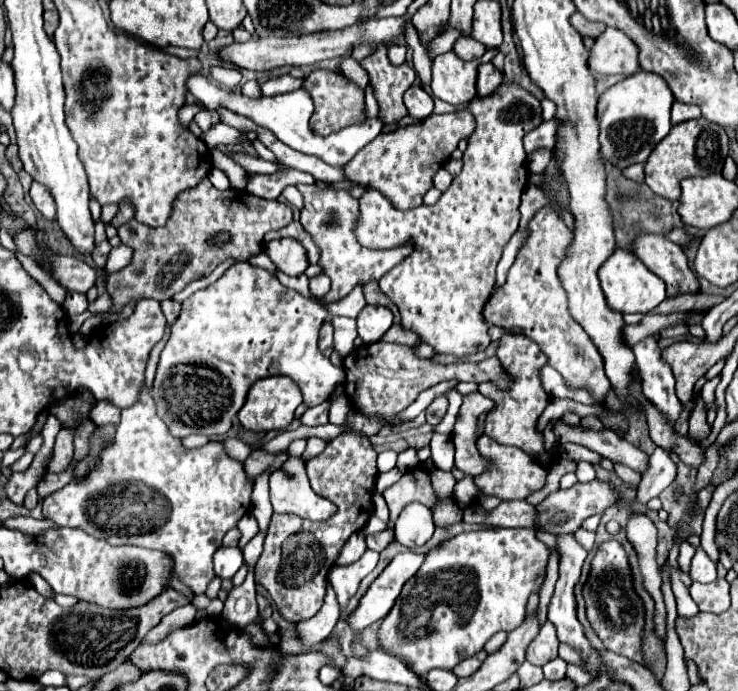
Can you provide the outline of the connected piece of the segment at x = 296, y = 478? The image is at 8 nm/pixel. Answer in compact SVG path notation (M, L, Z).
M297 457L269 477L269 493L275 513L293 513L311 521L325 521L335 513L335 505L311 489L305 463Z

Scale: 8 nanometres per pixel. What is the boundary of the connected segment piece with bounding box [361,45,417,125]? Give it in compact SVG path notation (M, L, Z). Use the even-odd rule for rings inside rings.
M377 45L377 49L361 61L361 67L369 73L369 85L373 87L375 99L379 103L379 115L383 125L399 123L407 117L403 105L403 93L413 85L417 75L411 75L407 63L393 65L387 57L387 45Z

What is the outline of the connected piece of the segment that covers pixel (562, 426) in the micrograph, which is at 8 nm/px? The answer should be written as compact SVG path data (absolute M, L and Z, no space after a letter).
M551 419L551 425L559 443L573 441L573 443L585 445L587 449L599 453L601 457L623 463L637 473L643 473L648 468L649 455L645 455L641 449L627 443L625 439L621 439L609 429L593 431L593 429L583 429L581 425L571 427L563 419Z

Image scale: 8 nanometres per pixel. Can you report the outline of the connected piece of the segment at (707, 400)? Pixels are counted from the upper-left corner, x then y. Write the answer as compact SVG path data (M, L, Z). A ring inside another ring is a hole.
M719 377L711 379L711 381L705 383L703 389L701 389L701 397L703 397L703 403L705 403L705 411L709 411L711 405L713 405L713 401L715 401L715 387L717 387L717 385L719 385Z

